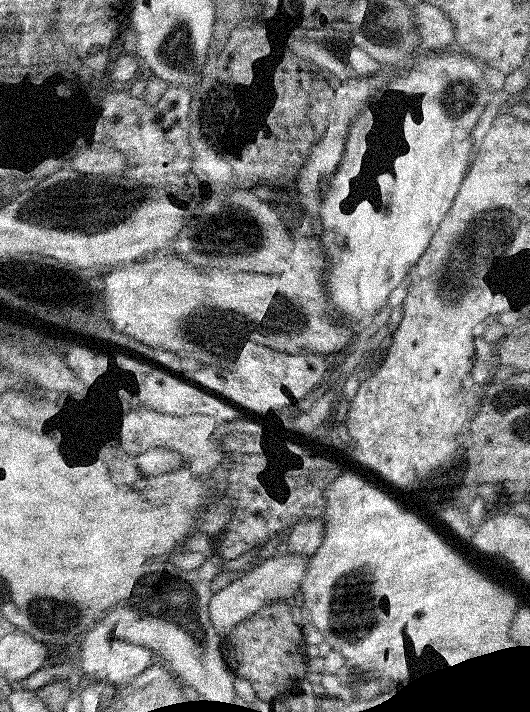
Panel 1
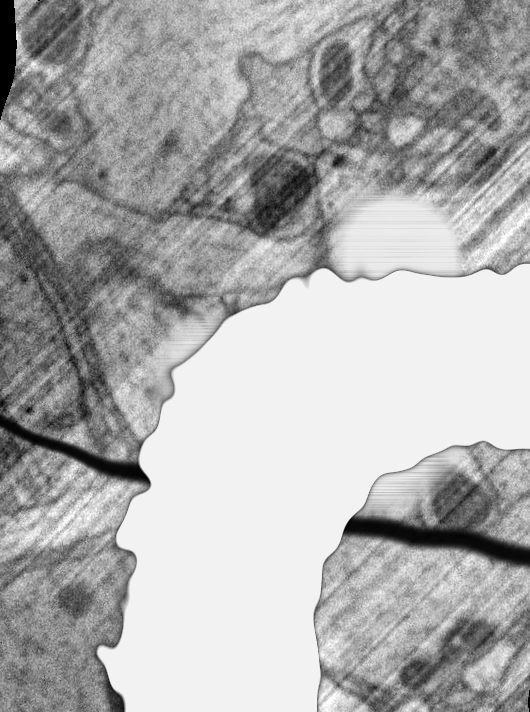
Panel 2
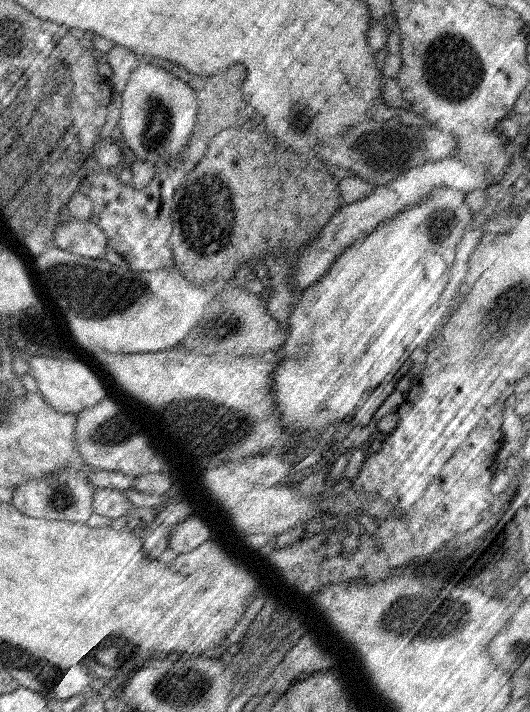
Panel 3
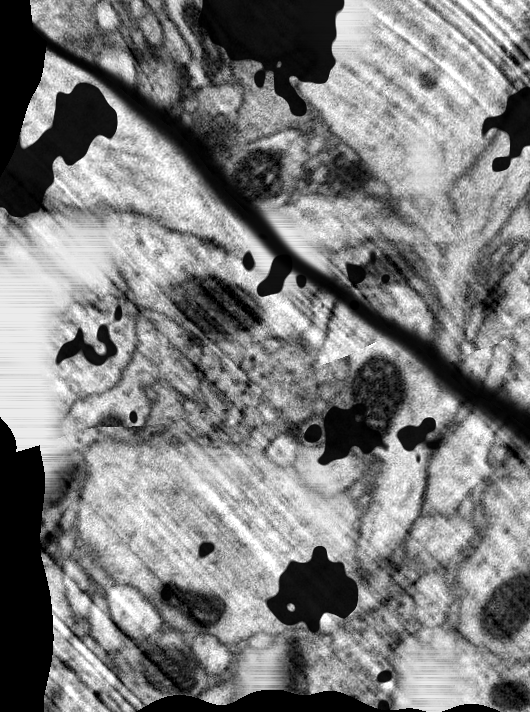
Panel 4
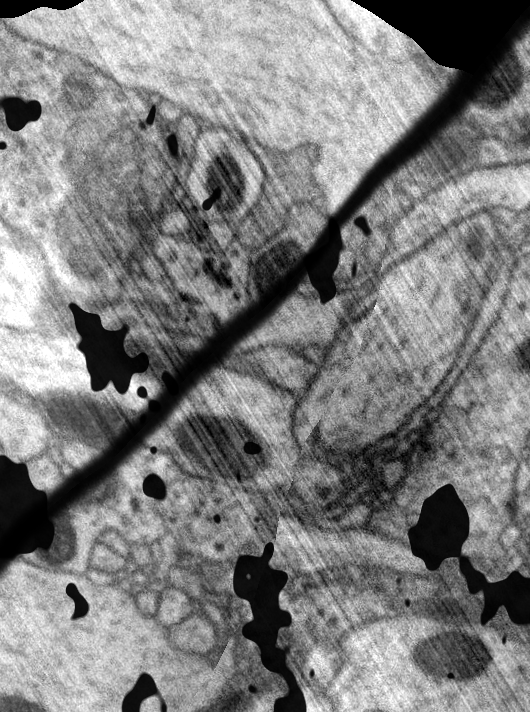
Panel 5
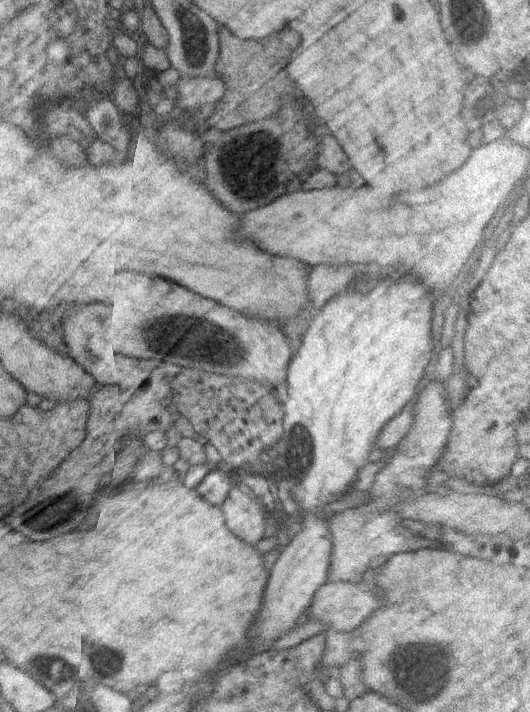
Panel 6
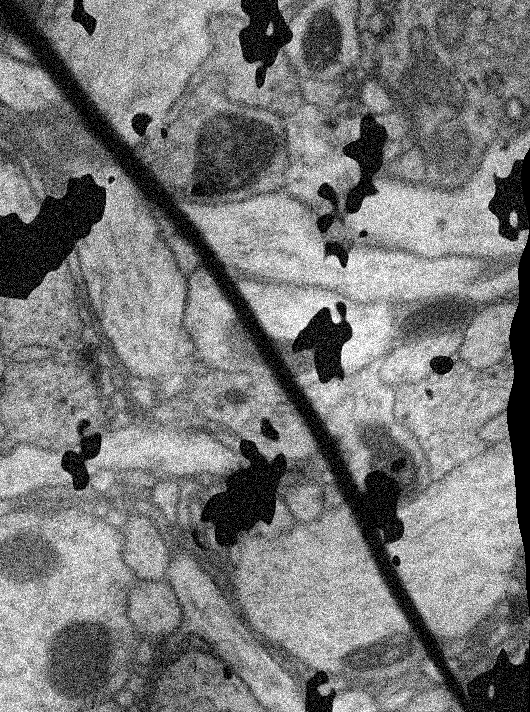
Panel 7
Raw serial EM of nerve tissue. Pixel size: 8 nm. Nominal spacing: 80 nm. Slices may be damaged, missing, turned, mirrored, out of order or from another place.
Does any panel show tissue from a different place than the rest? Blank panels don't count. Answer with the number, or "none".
none

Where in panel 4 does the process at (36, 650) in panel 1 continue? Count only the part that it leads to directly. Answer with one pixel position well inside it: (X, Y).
(133, 615)

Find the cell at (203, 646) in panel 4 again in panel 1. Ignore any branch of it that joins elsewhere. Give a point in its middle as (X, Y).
(126, 665)

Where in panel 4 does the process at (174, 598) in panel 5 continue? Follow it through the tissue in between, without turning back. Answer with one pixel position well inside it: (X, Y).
(283, 451)

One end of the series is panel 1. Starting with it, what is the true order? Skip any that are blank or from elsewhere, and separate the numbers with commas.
1, 3, 5, 7, 2, 6, 4

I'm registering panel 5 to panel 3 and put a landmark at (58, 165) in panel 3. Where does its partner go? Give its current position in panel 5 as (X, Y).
(128, 229)

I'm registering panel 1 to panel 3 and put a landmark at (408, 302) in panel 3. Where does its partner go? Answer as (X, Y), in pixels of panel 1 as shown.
(428, 192)

